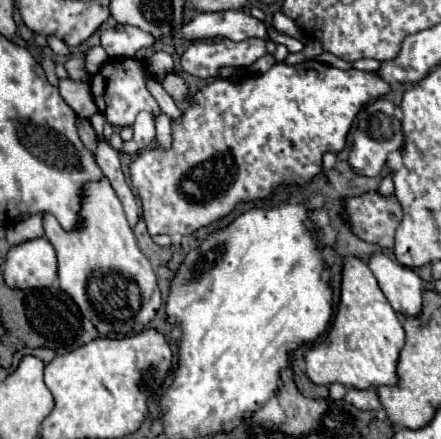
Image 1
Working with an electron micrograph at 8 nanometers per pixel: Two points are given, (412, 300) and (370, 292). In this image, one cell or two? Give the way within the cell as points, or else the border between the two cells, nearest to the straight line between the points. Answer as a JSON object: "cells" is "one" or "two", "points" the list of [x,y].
{"cells":"two","points":[[366,260],[372,273],[374,273],[374,277],[376,277],[376,281],[378,281],[380,289],[384,292],[392,309],[400,317]]}

